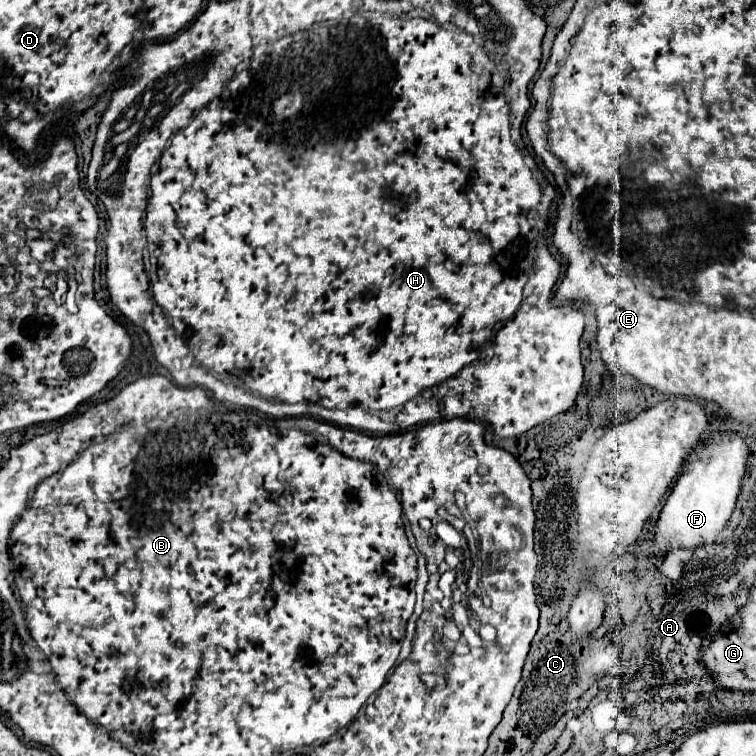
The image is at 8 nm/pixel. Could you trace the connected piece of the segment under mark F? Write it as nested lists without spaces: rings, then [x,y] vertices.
[[[715,433],[707,445],[697,445],[691,453],[687,467],[677,479],[665,507],[659,513],[655,525],[655,547],[649,555],[657,559],[677,547],[697,549],[699,545],[711,543],[713,533],[721,533],[735,509],[735,501],[741,489],[741,479],[745,473],[747,445],[741,435],[733,433]]]

